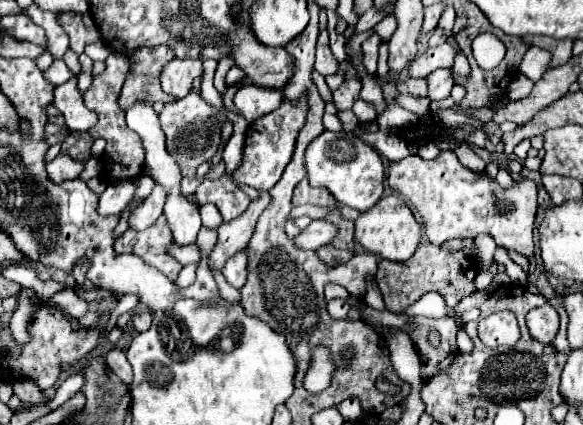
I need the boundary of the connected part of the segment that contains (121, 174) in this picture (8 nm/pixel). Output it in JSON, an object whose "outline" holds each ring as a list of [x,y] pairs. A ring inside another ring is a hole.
{"outline":[[[112,52],[106,58],[106,70],[100,76],[94,76],[92,86],[84,92],[84,106],[94,110],[98,114],[98,124],[90,130],[94,138],[106,138],[106,150],[102,156],[102,166],[108,170],[108,178],[118,182],[124,178],[136,178],[142,172],[144,164],[144,146],[140,142],[140,136],[134,130],[128,130],[124,122],[124,112],[118,108],[118,94],[128,74],[128,58],[122,54]]]}

